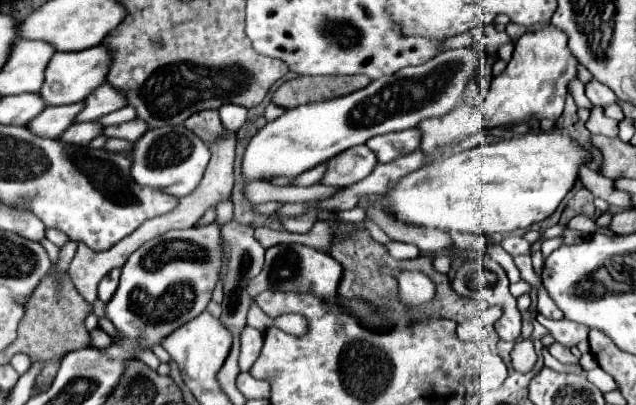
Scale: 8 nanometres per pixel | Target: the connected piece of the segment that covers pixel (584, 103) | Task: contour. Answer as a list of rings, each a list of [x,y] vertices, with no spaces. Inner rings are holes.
[[[578,78],[573,79],[573,81],[569,83],[568,93],[572,95],[578,107],[588,110],[592,108],[593,105],[585,94],[585,87]]]

